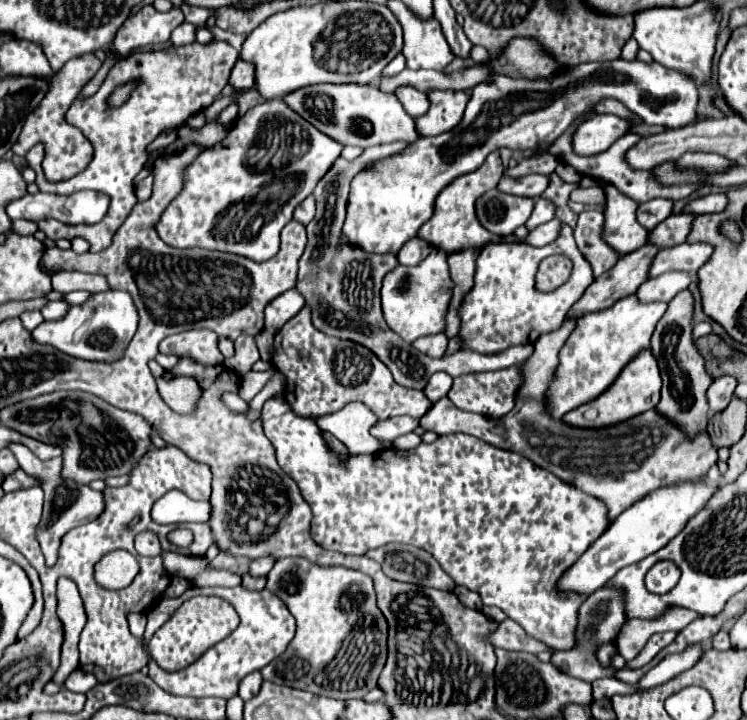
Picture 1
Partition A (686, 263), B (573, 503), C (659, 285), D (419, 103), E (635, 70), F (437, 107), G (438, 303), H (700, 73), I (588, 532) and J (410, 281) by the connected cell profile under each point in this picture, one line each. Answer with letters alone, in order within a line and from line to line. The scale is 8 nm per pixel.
A
B I
C
D
E
F
G J
H

